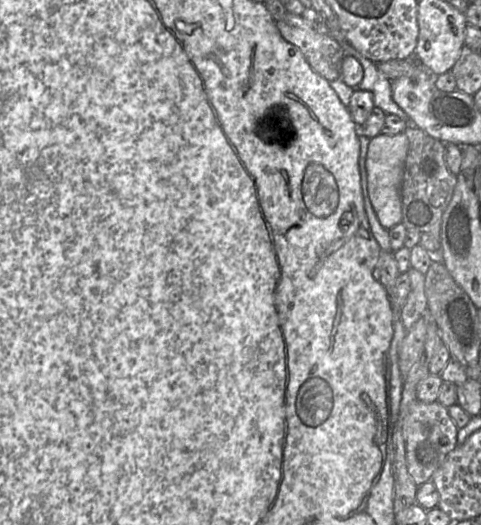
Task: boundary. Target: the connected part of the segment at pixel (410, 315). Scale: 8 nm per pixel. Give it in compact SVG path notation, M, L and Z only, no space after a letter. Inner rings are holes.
M412 267L408 270L407 274L410 279L410 292L400 312L400 318L406 331L408 331L425 312L429 312L427 310L428 303L425 293L425 275Z

